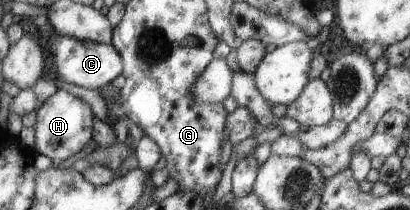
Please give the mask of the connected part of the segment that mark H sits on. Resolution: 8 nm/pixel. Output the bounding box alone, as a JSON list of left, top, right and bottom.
[32,89,95,165]

